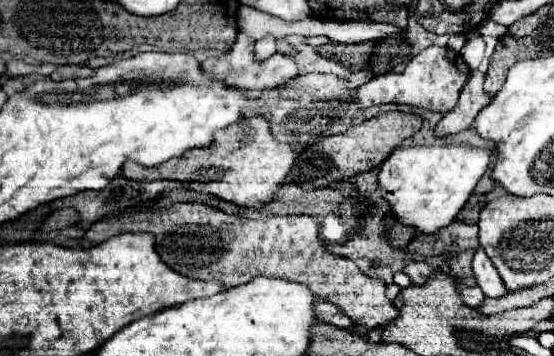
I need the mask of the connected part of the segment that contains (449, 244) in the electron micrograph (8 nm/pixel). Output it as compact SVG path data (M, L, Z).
M452 221L448 227L442 227L436 233L418 233L406 249L418 255L450 255L460 253L462 247L474 245L478 247L478 227L462 221Z

